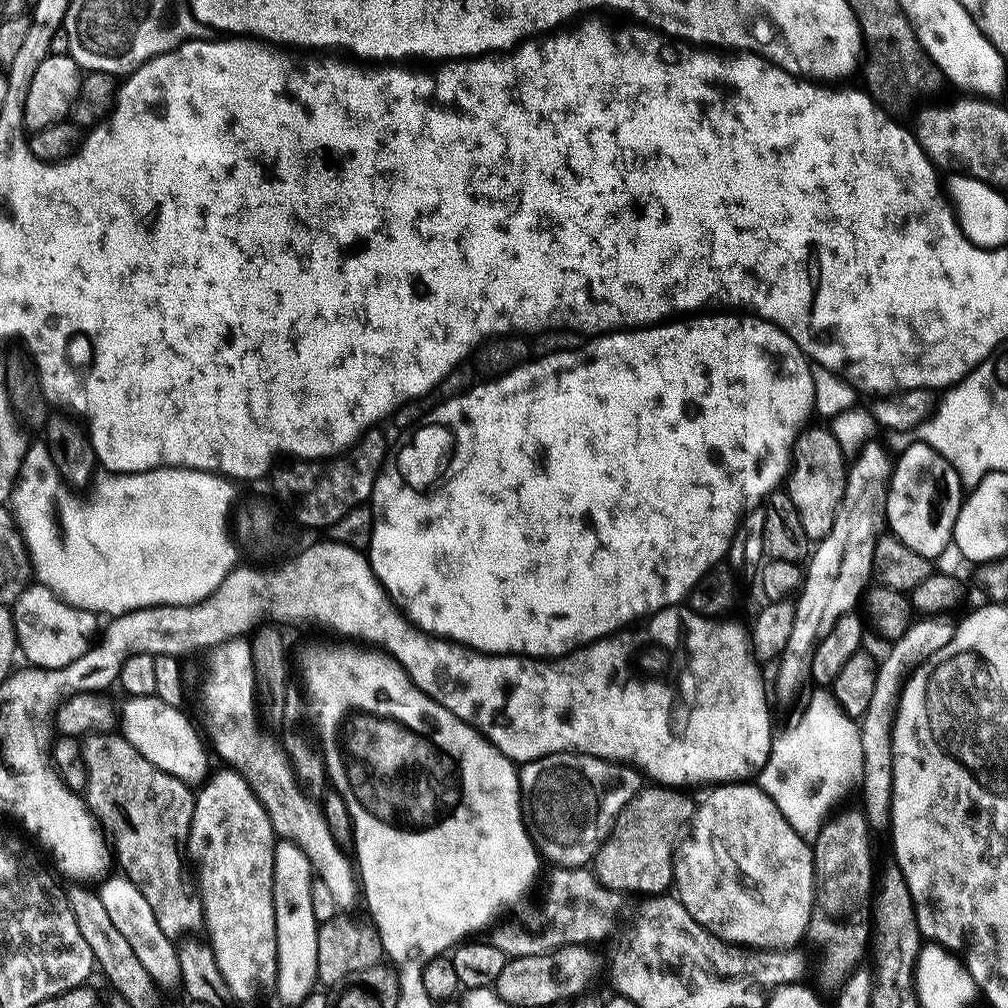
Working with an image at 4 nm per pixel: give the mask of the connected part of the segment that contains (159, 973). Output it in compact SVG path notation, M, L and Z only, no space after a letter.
M123 874L109 875L104 885L98 888L102 898L102 906L106 906L106 914L114 921L114 927L130 942L134 954L138 954L138 962L146 966L152 981L157 985L168 984L174 980L174 974L180 970L180 953L173 937L162 934L162 926L158 926L158 918L154 918L154 910L150 910L150 902L142 898L142 890L134 886Z

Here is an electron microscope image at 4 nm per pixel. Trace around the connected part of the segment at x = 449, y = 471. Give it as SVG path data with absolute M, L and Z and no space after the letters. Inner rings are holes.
M716 310L716 313L714 313L714 314L713 314L713 316L704 316L704 315L708 315L708 314L692 314L692 315L689 315L689 316L688 316L688 317L687 317L687 318L676 318L676 319L673 319L673 320L672 320L672 321L671 321L671 322L661 322L661 323L659 323L659 324L653 324L653 325L651 325L651 326L649 326L649 327L646 327L646 328L634 328L634 329L631 329L631 330L613 330L613 331L610 331L610 332L606 332L606 333L603 333L603 334L600 334L600 335L597 335L597 336L596 336L596 337L595 337L595 338L592 338L592 339L589 339L589 340L592 340L592 341L590 341L590 342L589 342L589 344L588 344L588 341L587 341L587 342L584 342L584 343L581 343L581 345L580 345L580 347L578 347L578 348L572 348L572 349L571 349L571 350L569 350L569 351L568 351L568 352L549 352L549 353L547 353L547 354L540 354L540 355L537 355L537 356L536 356L536 357L535 357L535 358L532 358L532 359L529 359L529 361L528 361L528 363L527 363L527 364L523 364L523 365L522 365L522 366L518 366L518 367L517 367L517 368L515 368L515 369L514 369L514 371L513 371L513 372L505 372L505 373L503 373L503 374L500 374L500 375L497 375L497 376L496 376L496 377L495 377L495 378L488 378L488 379L485 379L485 380L488 380L488 381L486 381L486 382L485 382L485 384L479 384L479 382L476 382L476 383L473 383L473 384L472 384L472 385L471 385L471 387L469 387L469 388L468 388L468 389L467 389L467 390L465 390L465 391L463 391L463 392L461 392L461 393L460 393L460 395L459 395L459 396L449 396L449 397L448 397L448 399L447 399L447 400L441 400L441 401L440 401L440 403L439 403L439 404L437 404L437 405L435 405L435 407L433 407L433 408L432 408L432 409L431 409L431 410L428 410L428 411L432 411L432 412L428 412L428 411L425 411L425 412L424 412L424 413L423 413L423 416L422 416L422 419L421 419L421 420L420 420L420 421L419 421L419 423L417 423L417 424L416 424L416 425L415 425L415 426L413 426L413 427L411 427L411 428L409 428L409 429L407 429L407 431L405 431L405 432L404 432L404 433L403 433L403 435L401 435L401 436L404 436L404 437L402 437L402 438L401 438L401 440L400 440L400 441L398 441L398 442L397 442L397 444L396 444L396 441L395 441L395 443L393 443L393 444L392 444L392 445L391 445L391 448L390 448L390 451L389 451L389 453L388 453L388 455L387 455L387 457L386 457L386 463L385 463L385 465L384 465L384 467L383 467L383 469L382 469L382 470L381 470L381 471L380 471L380 472L379 472L379 473L378 473L378 475L376 475L376 481L375 481L375 482L374 482L374 486L373 486L373 487L372 487L372 499L371 499L371 501L370 501L370 507L371 507L371 510L372 510L372 533L371 533L371 534L370 534L370 542L369 542L369 543L368 543L368 547L367 547L367 549L366 549L366 555L367 555L367 557L368 557L368 565L370 565L370 566L371 566L371 567L372 567L372 573L373 573L373 575L375 575L375 576L376 576L376 581L377 581L377 583L379 583L379 584L380 584L380 585L381 585L381 587L383 587L383 588L384 588L384 591L385 591L385 592L386 592L386 593L387 593L387 594L388 594L388 596L389 596L389 597L390 597L390 599L391 599L391 601L392 601L392 603L393 603L393 605L395 605L395 607L396 607L396 608L398 608L398 609L399 609L399 610L400 610L400 612L401 612L401 613L403 613L403 615L404 615L404 616L405 616L405 617L407 617L407 619L408 619L408 620L409 620L409 621L411 621L411 623L412 623L412 624L413 624L413 625L415 625L415 627L416 627L416 628L418 628L418 629L419 629L419 630L420 630L420 631L421 631L421 632L423 632L423 633L425 633L425 634L427 634L427 635L429 635L429 636L431 636L431 637L433 637L433 638L447 638L447 639L448 639L448 640L449 640L449 641L452 641L452 642L455 642L455 643L456 643L456 644L457 644L457 645L461 645L461 646L467 646L467 647L468 647L468 648L470 648L470 649L472 649L472 650L475 650L475 651L478 651L478 652L483 652L483 653L485 653L485 654L487 654L487 655L489 655L489 656L530 656L530 657L533 657L533 658L559 658L559 657L561 657L561 656L568 656L568 655L569 655L569 654L570 654L570 653L572 653L572 652L575 652L575 651L576 651L576 649L578 649L578 648L584 648L584 647L586 647L586 646L587 646L587 645L588 645L588 644L592 644L592 643L593 643L593 642L595 642L595 641L596 641L596 640L603 640L603 639L604 639L604 637L605 637L605 636L611 636L611 635L612 635L612 633L614 633L614 632L618 632L618 631L621 631L621 630L624 630L624 629L627 629L627 628L628 628L628 627L629 627L629 625L631 625L631 624L632 624L632 623L633 623L633 622L640 622L640 621L643 621L643 620L644 620L644 619L645 619L645 618L647 618L647 617L649 617L649 616L653 616L653 614L654 614L654 613L656 613L656 612L660 612L660 611L661 611L661 610L662 610L662 609L663 609L663 608L675 608L675 607L677 607L677 606L680 606L680 605L683 605L683 604L684 604L684 603L685 603L685 601L687 601L687 600L688 600L688 599L689 599L689 597L691 597L691 594L692 594L692 589L693 589L693 588L695 588L695 587L696 587L696 585L697 585L697 584L699 584L699 583L700 583L700 581L701 581L701 580L703 580L703 579L704 579L704 577L705 577L705 576L707 576L707 575L708 575L708 573L709 573L709 572L711 572L711 571L712 571L712 569L713 569L713 568L715 568L715 567L717 567L717 565L719 565L719 564L720 564L720 563L721 563L721 561L723 561L723 560L720 560L720 559L722 559L722 558L723 558L723 556L724 556L724 555L725 555L725 557L727 557L727 556L728 556L728 555L729 555L729 552L730 552L730 549L731 549L731 540L732 540L732 539L733 539L733 538L734 538L734 536L735 536L735 532L736 532L736 527L738 527L738 526L739 526L739 524L740 524L740 520L741 520L741 519L743 519L743 517L744 517L744 514L745 514L745 512L746 512L746 511L748 511L748 509L750 509L750 508L752 508L752 507L753 507L753 506L756 506L756 505L759 505L759 504L760 504L760 503L761 503L761 501L763 501L763 500L764 500L764 499L765 499L765 498L767 498L767 497L769 497L769 496L771 496L771 495L772 495L772 493L773 493L773 492L775 492L775 491L777 491L777 489L779 489L779 488L780 488L780 487L781 487L781 485L783 485L783 484L784 484L784 483L785 483L785 480L786 480L786 477L787 477L787 474L788 474L788 470L789 470L789 467L790 467L790 465L791 465L791 462L792 462L792 447L793 447L793 445L795 445L795 444L796 444L796 438L797 438L797 436L799 436L799 435L800 435L800 433L801 433L801 431L802 431L802 429L803 429L803 428L804 428L804 427L805 427L805 425L807 425L807 424L808 424L808 423L809 423L809 420L808 420L808 415L810 415L810 416L812 416L812 415L813 415L813 412L814 412L814 406L815 406L815 396L814 396L814 380L813 380L813 378L812 378L812 364L811 364L811 363L810 363L810 361L809 361L809 359L808 359L808 357L807 357L807 356L805 356L805 354L804 354L804 351L802 351L802 349L801 349L801 348L799 348L799 346L797 346L797 345L796 345L796 343L795 343L795 342L794 342L794 338L790 338L790 334L786 334L786 333L785 333L785 332L784 332L784 331L783 331L783 330L782 330L782 329L781 329L781 328L779 328L779 327L778 327L778 326L774 326L774 325L773 325L773 324L771 324L771 323L770 323L770 322L769 322L769 320L761 320L761 319L760 319L760 317L759 317L759 316L754 316L754 315L751 315L751 314L737 314L737 313L736 313L736 312L735 312L735 311L732 311L732 310Z

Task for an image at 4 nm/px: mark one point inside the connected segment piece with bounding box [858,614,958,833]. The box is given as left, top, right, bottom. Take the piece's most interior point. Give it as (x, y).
(925, 636)

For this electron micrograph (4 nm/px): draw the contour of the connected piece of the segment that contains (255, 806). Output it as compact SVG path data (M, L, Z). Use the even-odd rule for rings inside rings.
M235 770L223 771L213 771L199 789L201 792L195 793L196 805L188 835L187 855L198 877L200 900L204 903L204 923L209 936L207 939L212 945L218 970L222 970L222 978L226 978L226 986L230 986L232 1000L260 1000L267 992L275 993L278 974L272 893L274 854L278 837L272 829L268 812L248 785L248 779Z

